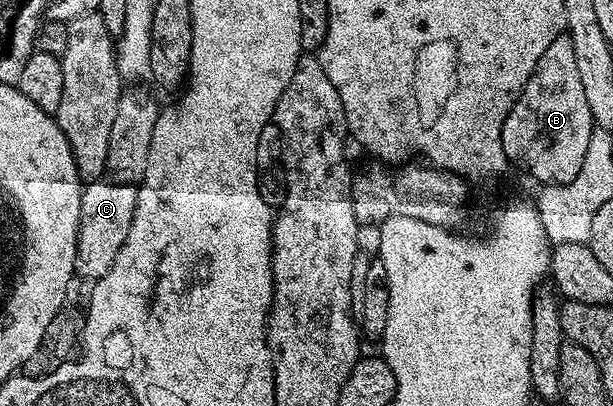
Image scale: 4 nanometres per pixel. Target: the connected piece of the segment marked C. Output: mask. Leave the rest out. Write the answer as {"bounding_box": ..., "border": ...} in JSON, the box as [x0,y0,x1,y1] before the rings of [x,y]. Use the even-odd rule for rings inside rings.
{"bounding_box":[75,178,137,282],"border":[[[110,178],[91,180],[83,187],[80,200],[80,230],[76,246],[75,273],[83,276],[87,282],[104,278],[112,264],[116,262],[116,254],[120,254],[120,246],[124,246],[124,238],[128,238],[128,226],[132,226],[132,218],[136,214],[137,187],[133,184],[120,184]]]}

